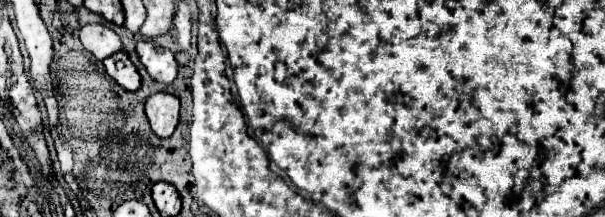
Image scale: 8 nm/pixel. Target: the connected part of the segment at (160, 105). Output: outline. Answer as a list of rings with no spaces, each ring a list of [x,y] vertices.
[[[171,93],[149,95],[145,101],[145,113],[155,135],[171,137],[179,121],[179,99]]]

